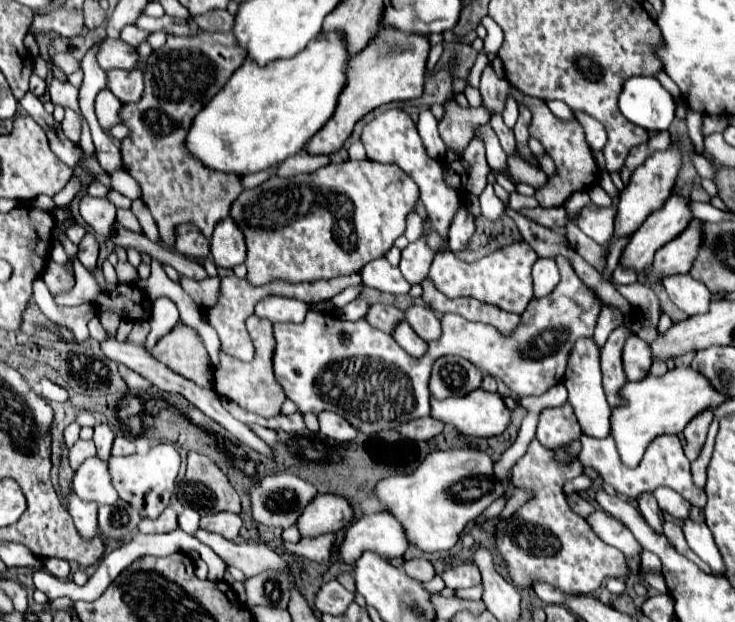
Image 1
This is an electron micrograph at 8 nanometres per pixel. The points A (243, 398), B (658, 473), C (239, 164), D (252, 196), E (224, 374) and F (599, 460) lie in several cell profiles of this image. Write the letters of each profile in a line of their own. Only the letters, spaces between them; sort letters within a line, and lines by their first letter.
A E
B F
C
D

